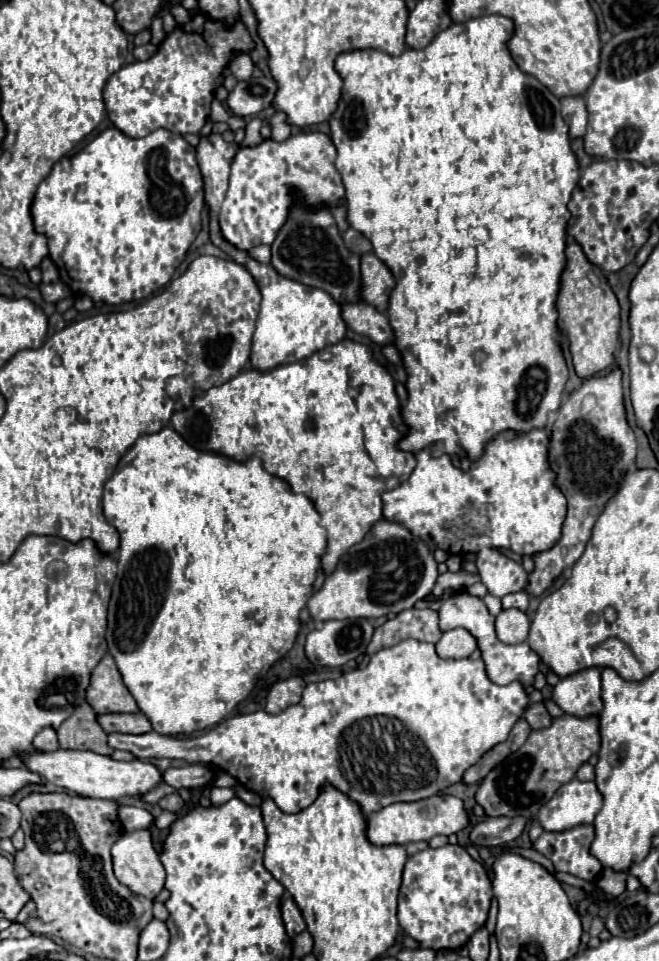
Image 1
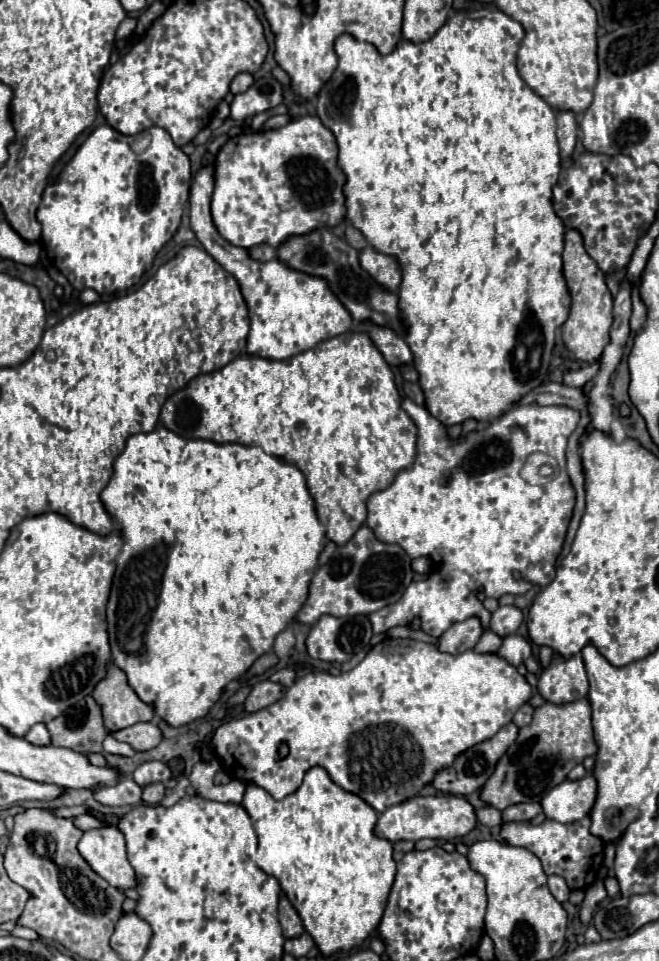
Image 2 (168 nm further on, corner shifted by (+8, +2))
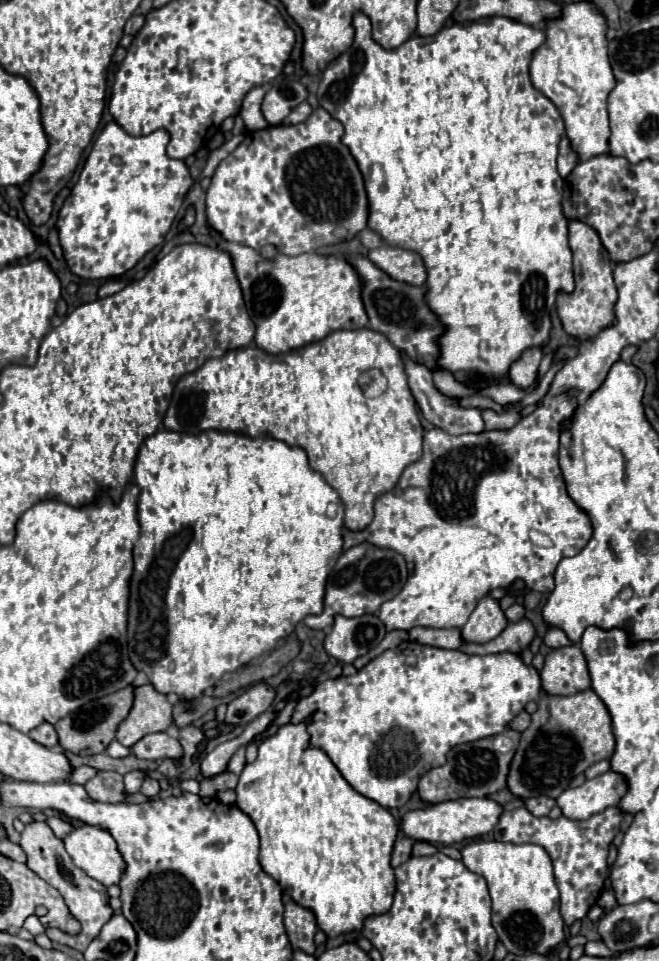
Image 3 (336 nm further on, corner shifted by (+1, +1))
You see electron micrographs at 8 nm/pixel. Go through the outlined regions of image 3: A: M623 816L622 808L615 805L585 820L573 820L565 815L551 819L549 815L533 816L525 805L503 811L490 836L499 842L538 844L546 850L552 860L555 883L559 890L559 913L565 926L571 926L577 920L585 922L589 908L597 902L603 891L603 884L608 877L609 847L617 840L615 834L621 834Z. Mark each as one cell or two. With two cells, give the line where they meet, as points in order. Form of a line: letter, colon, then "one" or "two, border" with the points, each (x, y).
A: one

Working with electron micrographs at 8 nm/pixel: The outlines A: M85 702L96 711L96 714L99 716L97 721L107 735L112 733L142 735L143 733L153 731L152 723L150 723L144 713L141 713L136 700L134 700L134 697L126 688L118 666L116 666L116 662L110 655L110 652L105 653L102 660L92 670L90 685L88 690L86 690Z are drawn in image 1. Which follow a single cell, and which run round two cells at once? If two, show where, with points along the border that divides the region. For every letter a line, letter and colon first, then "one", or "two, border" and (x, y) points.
A: two, border (140, 713), (108, 712), (99, 716)

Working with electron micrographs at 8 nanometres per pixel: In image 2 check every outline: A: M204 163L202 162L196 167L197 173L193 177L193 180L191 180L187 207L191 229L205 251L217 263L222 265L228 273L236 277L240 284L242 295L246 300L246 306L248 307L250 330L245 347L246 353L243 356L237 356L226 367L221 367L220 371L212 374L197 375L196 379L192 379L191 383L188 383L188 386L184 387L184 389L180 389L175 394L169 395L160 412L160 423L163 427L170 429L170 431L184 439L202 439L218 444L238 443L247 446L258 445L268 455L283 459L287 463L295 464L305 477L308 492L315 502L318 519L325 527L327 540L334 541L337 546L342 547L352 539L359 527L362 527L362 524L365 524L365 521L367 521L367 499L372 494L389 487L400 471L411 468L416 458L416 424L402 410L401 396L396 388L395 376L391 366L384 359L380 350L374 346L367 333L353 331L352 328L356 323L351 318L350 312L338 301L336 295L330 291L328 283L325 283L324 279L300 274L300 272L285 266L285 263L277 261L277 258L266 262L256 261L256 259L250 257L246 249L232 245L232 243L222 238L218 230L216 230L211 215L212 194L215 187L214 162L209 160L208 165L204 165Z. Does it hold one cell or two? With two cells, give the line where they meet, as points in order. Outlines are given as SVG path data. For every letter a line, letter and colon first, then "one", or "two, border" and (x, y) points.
A: two, border (351, 330), (346, 330), (326, 338), (314, 347), (283, 359), (270, 359), (246, 353)

